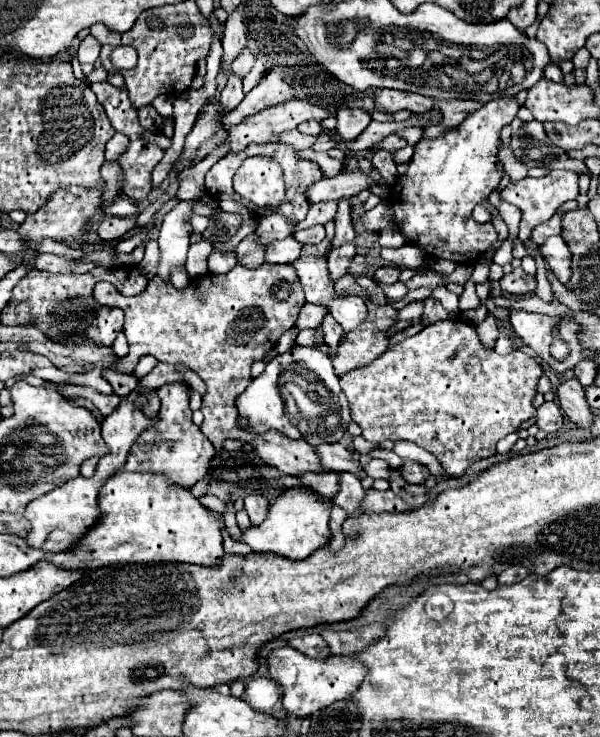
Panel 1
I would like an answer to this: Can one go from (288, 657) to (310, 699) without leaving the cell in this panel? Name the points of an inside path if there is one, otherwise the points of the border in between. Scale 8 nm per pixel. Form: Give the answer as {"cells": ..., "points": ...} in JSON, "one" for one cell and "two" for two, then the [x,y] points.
{"cells":"one","points":[[309,673]]}

